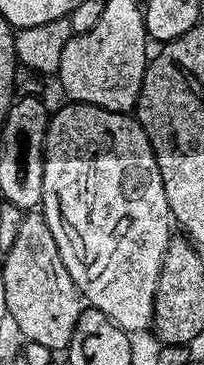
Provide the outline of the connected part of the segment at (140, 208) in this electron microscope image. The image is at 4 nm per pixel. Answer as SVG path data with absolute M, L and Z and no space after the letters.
M68 102L48 118L43 153L41 212L82 300L99 309L128 334L150 330L165 251L173 240L173 218L165 199L161 171L138 118L96 105Z

